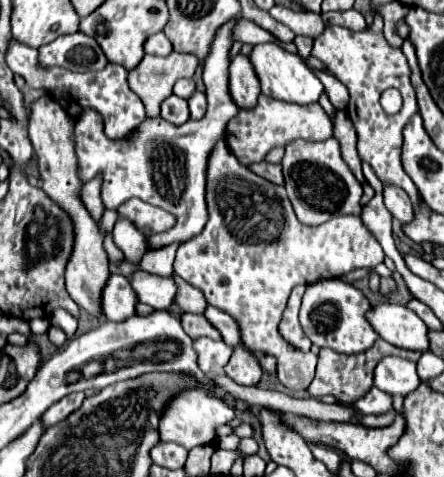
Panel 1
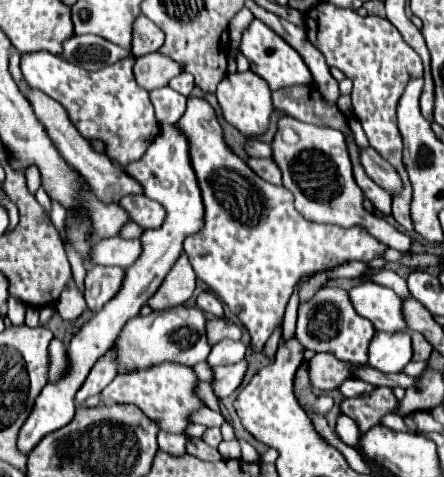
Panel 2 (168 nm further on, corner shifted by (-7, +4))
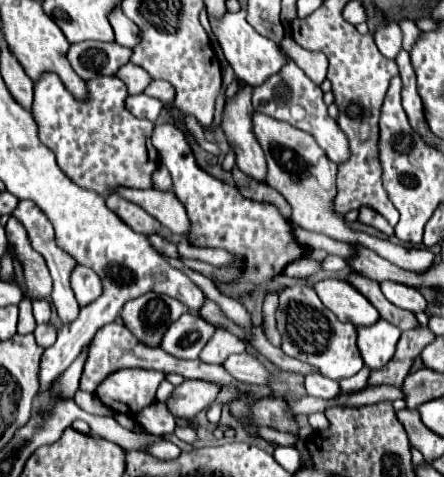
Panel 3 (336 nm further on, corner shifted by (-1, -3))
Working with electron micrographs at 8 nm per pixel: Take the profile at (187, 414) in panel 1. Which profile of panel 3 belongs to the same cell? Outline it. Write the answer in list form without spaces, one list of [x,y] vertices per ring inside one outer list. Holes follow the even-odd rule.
[[[121,369],[103,381],[95,395],[117,413],[137,415],[157,401],[155,393],[161,381],[165,381],[165,375],[159,371]]]

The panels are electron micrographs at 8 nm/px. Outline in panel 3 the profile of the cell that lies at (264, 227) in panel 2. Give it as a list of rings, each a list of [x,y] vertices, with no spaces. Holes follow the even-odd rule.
[[[171,121],[157,125],[151,139],[155,149],[159,151],[159,161],[167,165],[173,177],[173,193],[187,209],[191,221],[191,245],[219,247],[233,255],[233,261],[227,267],[235,269],[239,277],[235,281],[215,281],[217,289],[223,295],[233,299],[249,297],[255,293],[257,287],[273,283],[273,279],[279,277],[289,263],[307,257],[307,245],[297,241],[291,221],[281,215],[281,211],[273,207],[273,203],[253,203],[251,199],[245,199],[235,185],[229,185],[199,167],[187,135],[185,131],[181,131],[179,123]]]

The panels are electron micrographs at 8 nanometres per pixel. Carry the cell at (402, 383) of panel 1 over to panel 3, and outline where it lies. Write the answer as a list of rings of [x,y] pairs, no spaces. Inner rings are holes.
[[[379,319],[371,327],[357,327],[357,347],[365,365],[371,371],[385,367],[385,363],[393,359],[393,351],[397,349],[399,337],[401,331],[383,319]]]

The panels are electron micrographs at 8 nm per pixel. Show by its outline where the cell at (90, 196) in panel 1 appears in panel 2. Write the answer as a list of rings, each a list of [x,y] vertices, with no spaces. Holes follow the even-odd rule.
[[[155,52],[155,54],[145,54],[135,58],[133,74],[137,84],[149,92],[167,86],[171,78],[181,74],[181,68],[173,60],[167,60],[163,58],[163,54]]]

